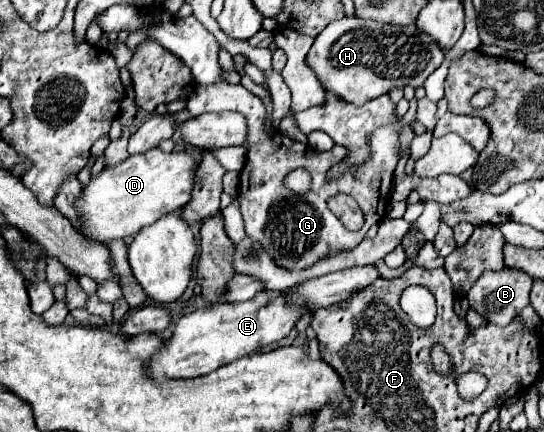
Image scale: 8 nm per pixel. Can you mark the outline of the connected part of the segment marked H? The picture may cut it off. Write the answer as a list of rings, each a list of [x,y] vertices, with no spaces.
[[[357,16],[331,22],[317,38],[307,54],[307,64],[313,68],[323,88],[335,92],[341,100],[355,106],[387,94],[391,88],[413,86],[419,88],[435,72],[445,54],[429,34],[417,30],[417,26],[383,24],[375,20],[361,20]]]

